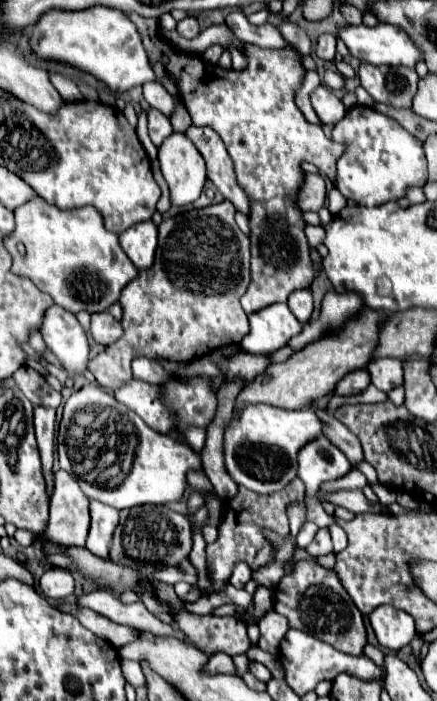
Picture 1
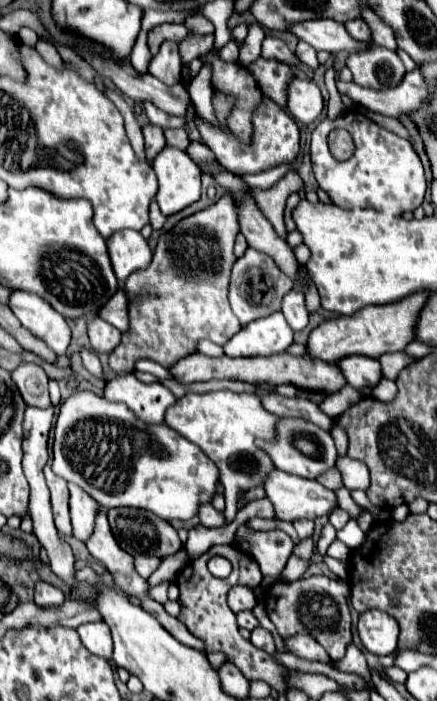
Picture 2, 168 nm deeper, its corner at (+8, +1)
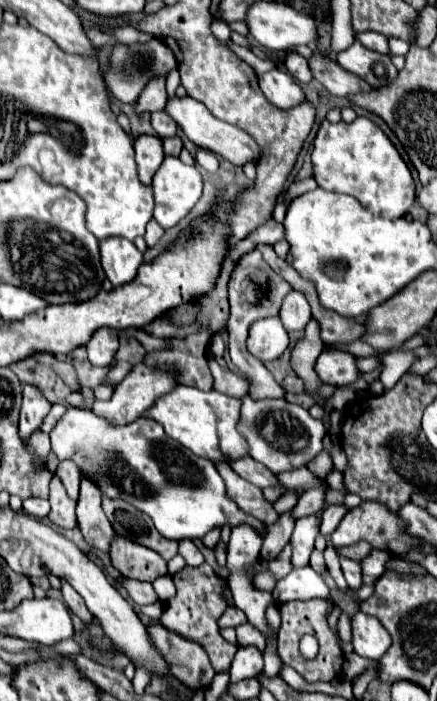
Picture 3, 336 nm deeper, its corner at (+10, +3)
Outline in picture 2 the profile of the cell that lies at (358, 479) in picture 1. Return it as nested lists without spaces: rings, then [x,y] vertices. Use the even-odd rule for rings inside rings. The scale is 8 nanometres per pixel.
[[[336,468],[326,470],[326,472],[320,474],[316,480],[318,480],[322,486],[330,488],[330,490],[338,490],[338,488],[342,488],[342,476],[340,476],[340,472],[338,472]]]

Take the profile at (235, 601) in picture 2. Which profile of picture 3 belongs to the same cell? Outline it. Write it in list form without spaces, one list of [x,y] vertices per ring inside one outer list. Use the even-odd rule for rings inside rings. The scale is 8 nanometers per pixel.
[[[226,608],[224,616],[220,618],[220,628],[236,628],[236,624],[244,624],[244,612],[238,608]]]

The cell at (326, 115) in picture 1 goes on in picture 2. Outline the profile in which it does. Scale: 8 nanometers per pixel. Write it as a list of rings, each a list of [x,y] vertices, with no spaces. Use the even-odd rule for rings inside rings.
[[[294,78],[288,88],[288,110],[294,118],[304,124],[312,124],[320,118],[324,108],[322,94],[314,80],[310,78]]]

